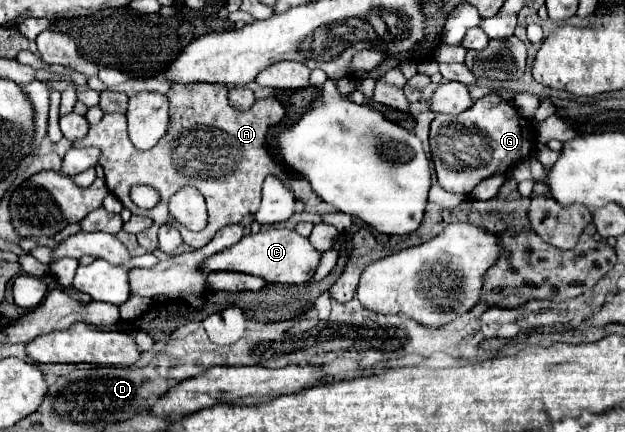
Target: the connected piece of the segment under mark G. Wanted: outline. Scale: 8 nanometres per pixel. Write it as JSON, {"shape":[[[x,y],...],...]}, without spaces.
{"shape":[[[489,92],[463,114],[437,114],[431,122],[429,142],[441,188],[447,192],[469,194],[481,180],[507,172],[515,162],[529,158],[535,146],[535,128],[519,116],[513,104],[503,102],[499,94]]]}

